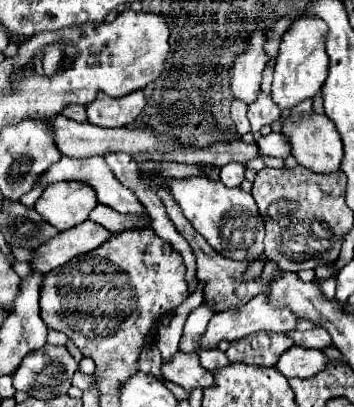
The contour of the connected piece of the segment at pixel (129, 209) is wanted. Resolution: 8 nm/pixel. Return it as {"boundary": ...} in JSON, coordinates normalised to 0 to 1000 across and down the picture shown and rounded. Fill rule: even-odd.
{"boundary":[[[172,383],[172,393],[161,403],[150,403],[121,432],[110,432],[110,442],[99,442],[99,457],[138,457],[138,452],[155,452],[172,442],[223,442],[223,447],[251,452],[274,472],[274,486],[285,501],[297,501],[342,526],[410,526],[404,501],[387,491],[387,482],[359,457],[347,457],[325,437],[325,428],[302,413],[302,398],[291,383],[257,383],[246,393],[212,393],[195,383]]]}

